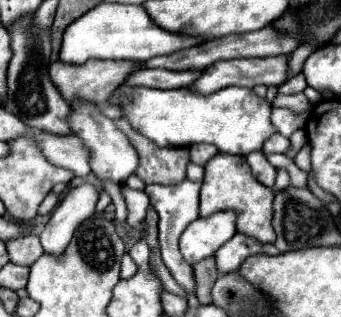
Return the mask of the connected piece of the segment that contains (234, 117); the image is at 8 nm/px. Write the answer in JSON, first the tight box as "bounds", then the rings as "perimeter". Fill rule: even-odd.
{"bounds":[116,86,278,156],"perimeter":[[[230,86],[208,96],[200,96],[196,92],[190,92],[188,88],[138,88],[126,90],[126,94],[128,98],[116,104],[124,108],[132,128],[158,146],[190,146],[188,142],[208,142],[214,144],[220,152],[248,156],[250,152],[262,150],[262,144],[278,132],[276,126],[270,122],[272,104],[266,98],[256,96],[250,88]]]}

